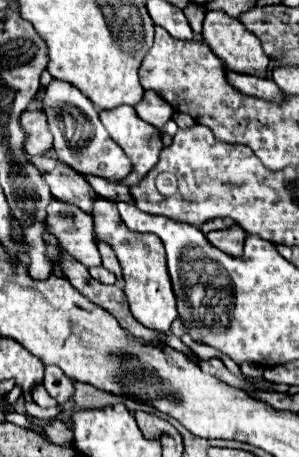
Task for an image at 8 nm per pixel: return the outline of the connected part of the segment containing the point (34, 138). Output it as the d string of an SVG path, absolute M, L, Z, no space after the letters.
M41 110L23 112L19 120L21 128L27 132L25 138L25 152L29 156L41 156L53 146L53 136L47 128L47 118Z

